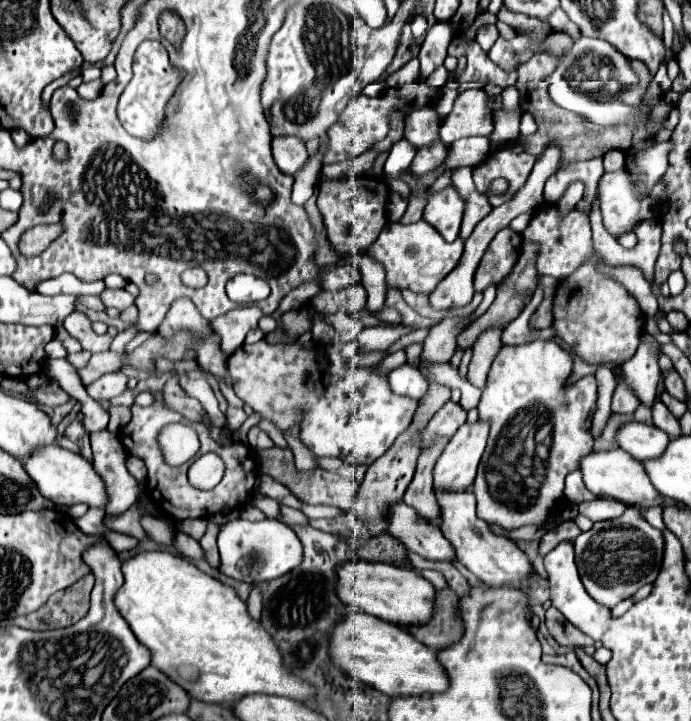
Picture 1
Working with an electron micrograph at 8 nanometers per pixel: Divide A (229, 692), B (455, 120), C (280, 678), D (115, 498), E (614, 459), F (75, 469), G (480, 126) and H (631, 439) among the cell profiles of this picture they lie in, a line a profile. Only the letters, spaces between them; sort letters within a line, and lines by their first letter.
A C
B G
D
E
F
H

